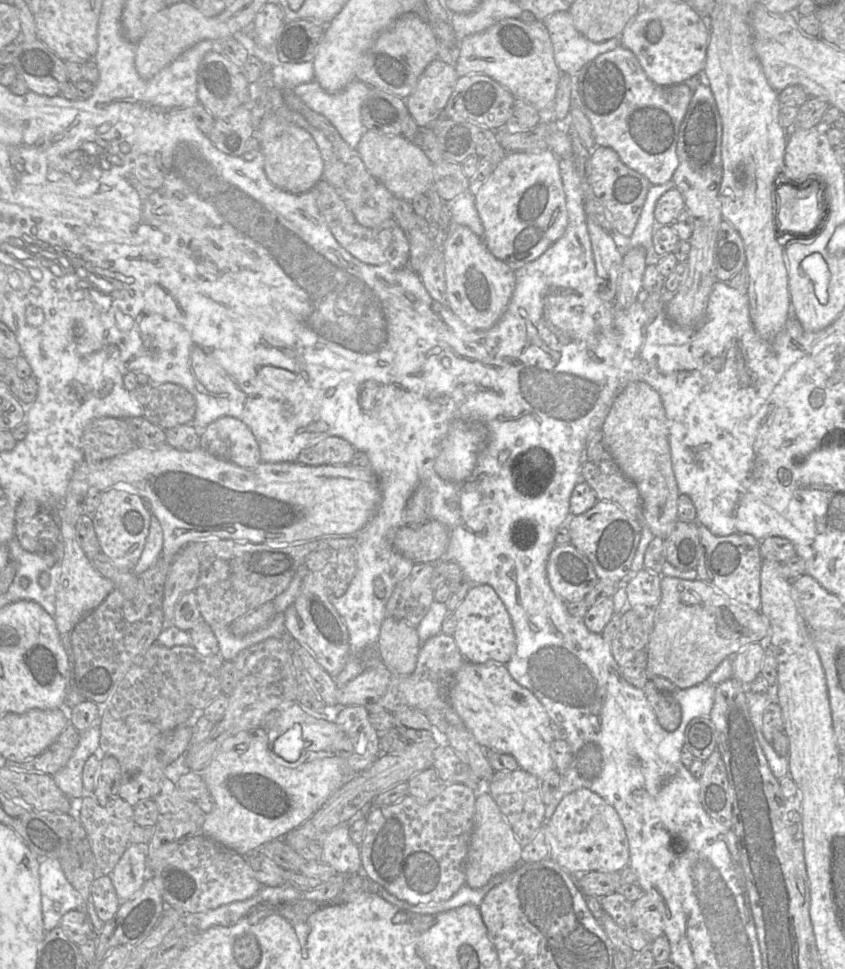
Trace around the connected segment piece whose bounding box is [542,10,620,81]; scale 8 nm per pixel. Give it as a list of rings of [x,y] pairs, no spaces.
[[[569,10],[557,11],[542,22],[549,32],[559,70],[571,75],[574,81],[585,64],[620,45],[620,37],[602,42],[586,38],[576,29]]]

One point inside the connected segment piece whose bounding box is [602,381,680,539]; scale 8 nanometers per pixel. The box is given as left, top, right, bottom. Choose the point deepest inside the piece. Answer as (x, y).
(635, 429)

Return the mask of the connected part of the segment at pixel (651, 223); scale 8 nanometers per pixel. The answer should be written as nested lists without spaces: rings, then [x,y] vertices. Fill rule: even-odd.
[[[672,180],[664,184],[650,186],[645,202],[641,208],[639,219],[630,236],[630,241],[627,246],[628,251],[638,246],[645,248],[646,265],[656,265],[658,257],[660,257],[656,254],[653,246],[653,233],[663,225],[655,221],[655,205],[663,193],[674,187],[675,184]]]

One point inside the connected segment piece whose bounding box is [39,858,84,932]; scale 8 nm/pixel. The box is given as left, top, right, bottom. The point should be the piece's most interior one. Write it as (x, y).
(57, 896)

